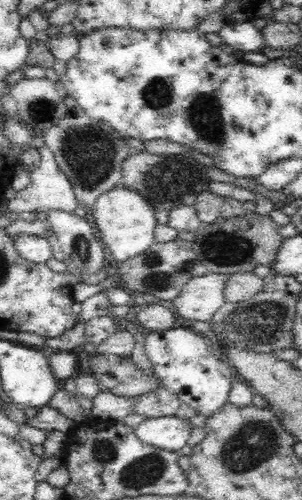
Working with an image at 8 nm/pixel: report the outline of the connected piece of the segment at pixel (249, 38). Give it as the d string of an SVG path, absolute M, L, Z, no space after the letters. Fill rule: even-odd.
M228 23L218 32L223 43L243 52L260 52L266 47L262 31L253 23Z

